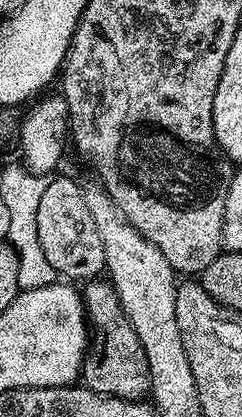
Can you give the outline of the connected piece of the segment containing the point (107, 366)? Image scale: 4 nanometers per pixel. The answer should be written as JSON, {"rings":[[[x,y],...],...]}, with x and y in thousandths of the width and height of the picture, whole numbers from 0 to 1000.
{"rings":[[[401,667],[368,671],[343,683],[339,707],[347,743],[364,753],[364,775],[372,779],[364,847],[347,851],[339,885],[343,918],[397,942],[417,942],[430,950],[488,952],[508,959],[591,957],[624,933],[620,887],[603,878],[603,849],[587,839],[587,820],[570,811],[570,801],[554,801],[554,782],[537,782],[537,772],[496,731],[488,705],[463,693],[459,679],[442,669]]]}

